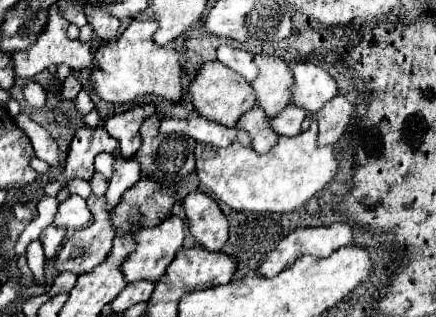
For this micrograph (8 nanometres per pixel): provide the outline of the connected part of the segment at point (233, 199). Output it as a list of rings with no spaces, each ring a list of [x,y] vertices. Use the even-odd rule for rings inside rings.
[[[312,122],[310,128],[298,136],[280,136],[278,144],[266,154],[258,154],[240,142],[232,142],[228,148],[198,144],[194,154],[200,182],[230,208],[248,212],[294,212],[316,192],[326,188],[338,174],[334,146],[318,144],[316,122]]]

